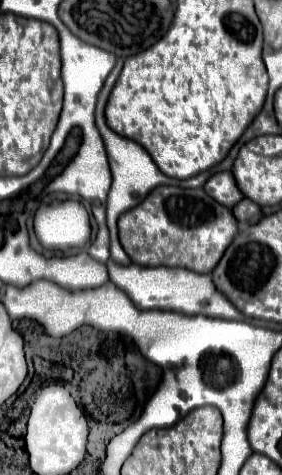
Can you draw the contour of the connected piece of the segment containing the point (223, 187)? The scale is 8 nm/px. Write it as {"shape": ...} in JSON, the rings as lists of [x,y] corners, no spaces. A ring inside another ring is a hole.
{"shape":[[[217,172],[217,174],[213,174],[213,176],[205,182],[203,190],[205,190],[211,198],[215,198],[219,204],[223,204],[223,206],[227,206],[227,208],[233,208],[233,206],[243,198],[243,194],[239,192],[239,188],[237,188],[235,178],[233,178],[231,172]]]}

